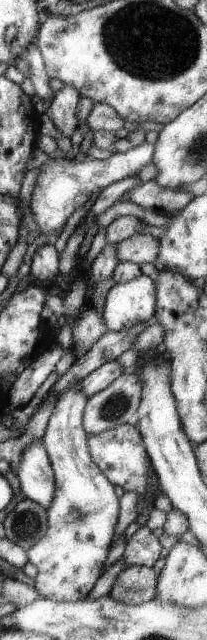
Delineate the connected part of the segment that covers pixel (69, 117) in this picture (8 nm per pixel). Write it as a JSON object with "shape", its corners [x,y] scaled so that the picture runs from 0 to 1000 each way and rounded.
{"shape":[[[304,133],[280,144],[261,145],[222,173],[261,200],[329,216],[348,213],[357,203],[372,203],[362,166],[382,153],[377,142],[353,134]]]}

